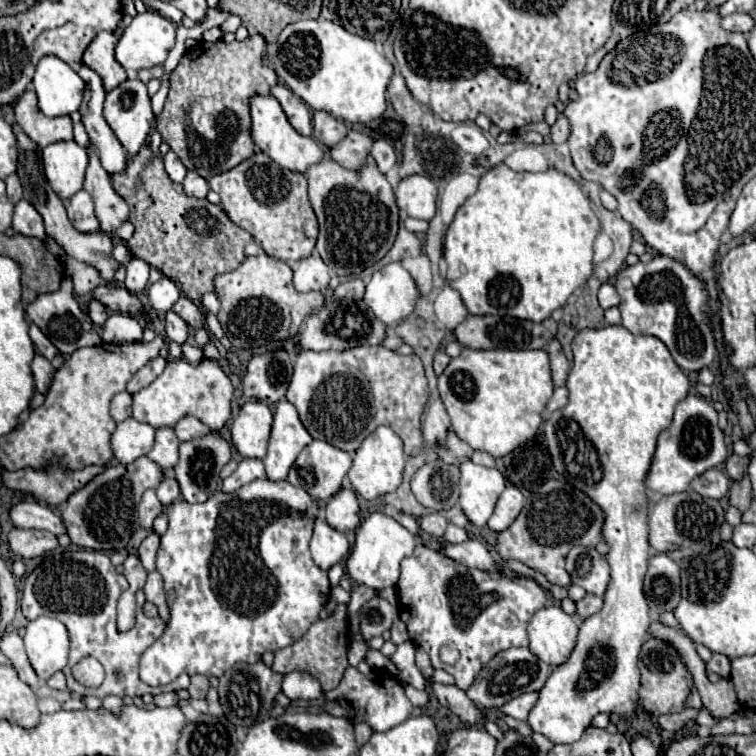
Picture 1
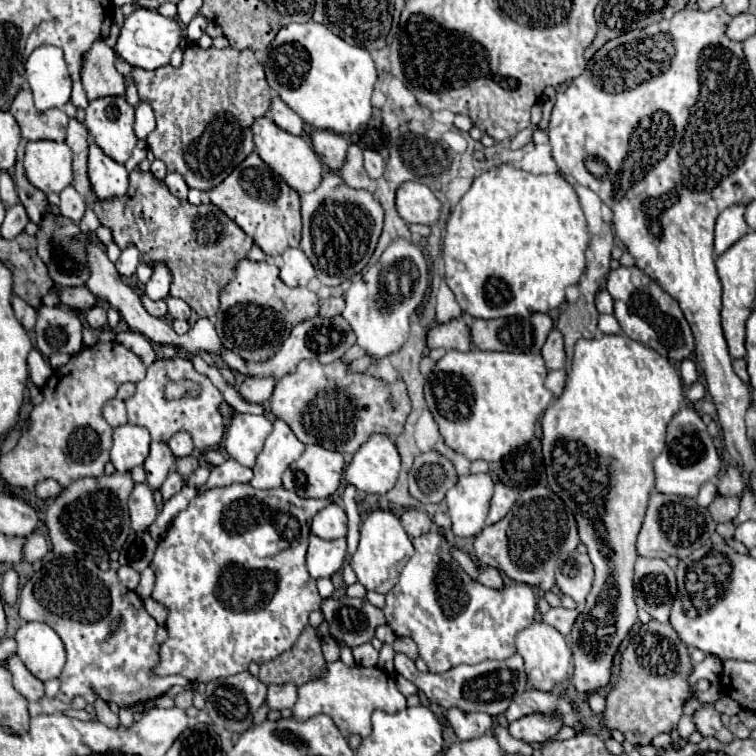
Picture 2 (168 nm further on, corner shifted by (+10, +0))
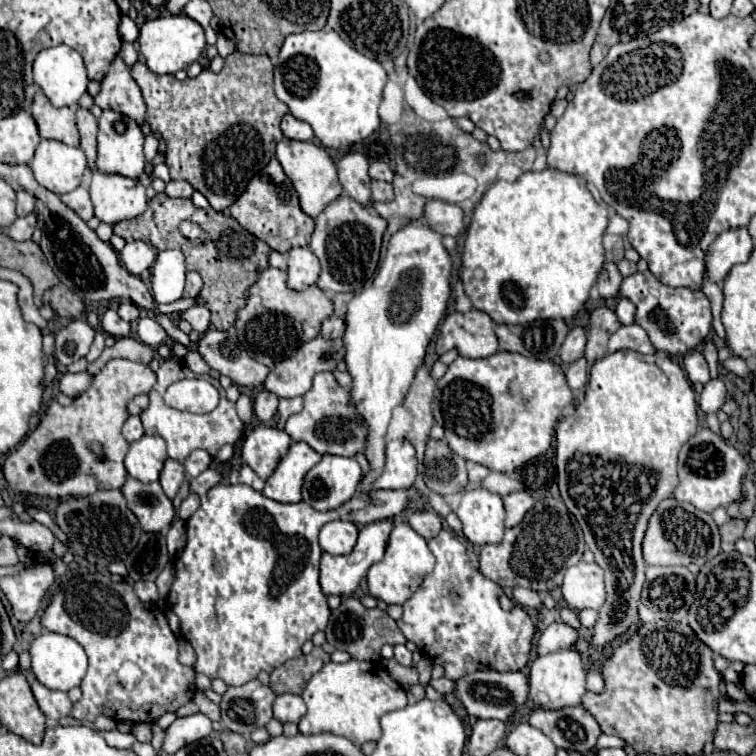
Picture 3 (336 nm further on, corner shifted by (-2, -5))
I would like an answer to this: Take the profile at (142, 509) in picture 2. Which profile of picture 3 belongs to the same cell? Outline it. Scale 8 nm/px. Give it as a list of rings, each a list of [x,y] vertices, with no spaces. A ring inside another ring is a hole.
[[[128,478],[122,486],[128,508],[138,518],[144,532],[160,532],[174,520],[174,506],[164,494],[160,482],[144,484],[136,478]]]

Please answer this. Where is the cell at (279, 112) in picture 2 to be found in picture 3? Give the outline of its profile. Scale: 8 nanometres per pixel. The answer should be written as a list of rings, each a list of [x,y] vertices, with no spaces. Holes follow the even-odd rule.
[[[286,114],[286,116],[282,118],[280,128],[282,128],[282,134],[284,134],[286,138],[290,138],[290,140],[312,140],[312,138],[314,138],[312,128],[310,128],[306,122],[296,120],[292,114]]]

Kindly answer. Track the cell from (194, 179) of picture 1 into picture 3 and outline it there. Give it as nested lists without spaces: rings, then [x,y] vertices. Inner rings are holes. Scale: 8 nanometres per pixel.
[[[170,180],[164,190],[164,194],[170,198],[190,198],[192,192],[194,190],[192,186],[188,186],[188,182],[176,182],[176,180]]]

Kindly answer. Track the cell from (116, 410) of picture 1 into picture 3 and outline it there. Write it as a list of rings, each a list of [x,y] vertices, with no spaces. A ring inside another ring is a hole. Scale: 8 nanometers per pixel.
[[[130,416],[122,428],[122,434],[128,442],[136,442],[144,436],[144,428],[142,428],[142,422],[140,422],[140,416]]]

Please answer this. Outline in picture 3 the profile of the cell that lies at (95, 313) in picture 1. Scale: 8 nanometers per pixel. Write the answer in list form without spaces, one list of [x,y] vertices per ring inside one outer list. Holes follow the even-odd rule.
[[[108,308],[104,312],[104,316],[100,318],[100,326],[106,334],[110,334],[114,338],[122,338],[122,336],[130,334],[130,322],[124,322],[112,308]]]

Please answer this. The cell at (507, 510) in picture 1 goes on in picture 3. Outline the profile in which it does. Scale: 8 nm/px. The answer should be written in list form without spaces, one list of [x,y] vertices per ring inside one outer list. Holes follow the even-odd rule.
[[[518,491],[508,494],[504,498],[504,508],[506,508],[506,528],[514,528],[520,524],[524,514],[533,507],[534,500],[527,491]]]

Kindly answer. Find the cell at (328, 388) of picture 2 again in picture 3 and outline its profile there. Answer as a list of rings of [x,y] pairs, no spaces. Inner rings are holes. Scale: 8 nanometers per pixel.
[[[320,372],[314,378],[312,388],[304,394],[304,408],[300,414],[292,414],[286,420],[286,434],[294,442],[306,442],[312,450],[320,454],[336,456],[354,456],[364,450],[366,426],[360,422],[360,416],[352,406],[348,406],[348,390],[340,388],[332,372]]]

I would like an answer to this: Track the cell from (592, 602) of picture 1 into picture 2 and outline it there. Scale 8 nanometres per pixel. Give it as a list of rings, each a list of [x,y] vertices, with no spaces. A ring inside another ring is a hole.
[[[554,607],[550,609],[548,613],[542,615],[542,621],[548,621],[548,625],[554,625],[560,633],[568,635],[574,621],[578,617],[578,611],[576,609],[566,609],[566,607]]]

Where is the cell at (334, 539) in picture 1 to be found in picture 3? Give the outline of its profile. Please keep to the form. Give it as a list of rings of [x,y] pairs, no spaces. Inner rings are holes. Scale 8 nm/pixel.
[[[394,520],[370,522],[370,524],[362,526],[360,536],[358,536],[358,542],[356,542],[356,546],[354,546],[354,550],[350,554],[346,554],[346,556],[322,554],[322,564],[320,564],[320,586],[322,586],[322,592],[326,596],[336,594],[340,598],[350,596],[352,592],[356,592],[356,588],[360,586],[362,578],[366,578],[370,566],[382,560],[382,556],[386,552],[388,538],[390,538],[390,532],[392,532],[392,526],[394,526]]]

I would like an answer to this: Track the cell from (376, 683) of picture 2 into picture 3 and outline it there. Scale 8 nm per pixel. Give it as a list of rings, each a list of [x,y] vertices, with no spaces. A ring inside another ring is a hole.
[[[348,660],[344,664],[328,662],[318,674],[308,680],[302,698],[306,702],[308,712],[298,722],[300,734],[330,732],[348,738],[356,746],[362,746],[364,742],[376,742],[382,734],[380,716],[404,708],[408,704],[402,686],[392,680],[380,664],[358,660]]]

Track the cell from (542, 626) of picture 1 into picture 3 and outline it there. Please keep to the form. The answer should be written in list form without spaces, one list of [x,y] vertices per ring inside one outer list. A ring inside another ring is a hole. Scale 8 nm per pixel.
[[[562,650],[536,658],[530,666],[530,698],[542,710],[560,710],[566,706],[578,706],[586,692],[586,672],[582,668],[580,654],[576,650]]]

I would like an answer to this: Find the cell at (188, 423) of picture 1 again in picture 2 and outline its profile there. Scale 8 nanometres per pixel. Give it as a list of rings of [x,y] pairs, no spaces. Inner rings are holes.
[[[178,431],[176,435],[172,435],[168,441],[168,447],[176,457],[186,457],[186,455],[192,455],[194,451],[194,443],[188,431]]]

